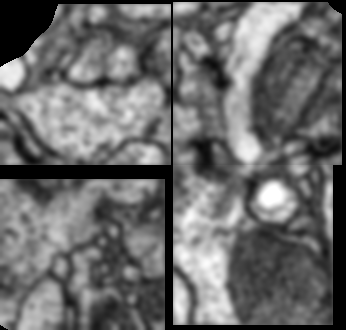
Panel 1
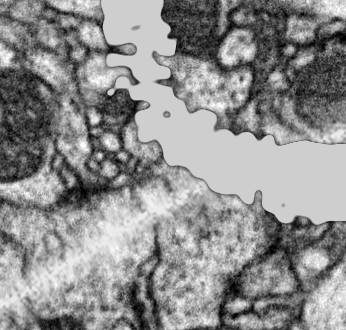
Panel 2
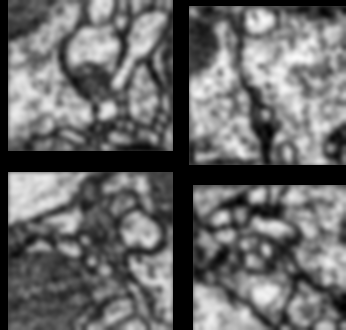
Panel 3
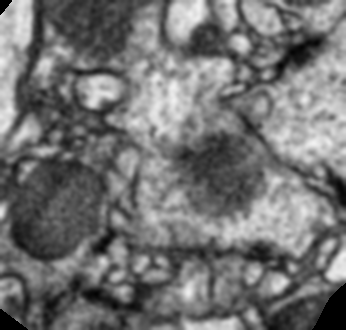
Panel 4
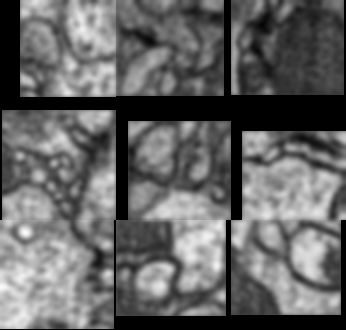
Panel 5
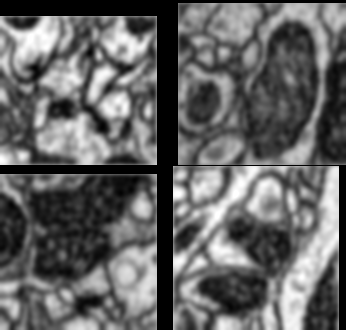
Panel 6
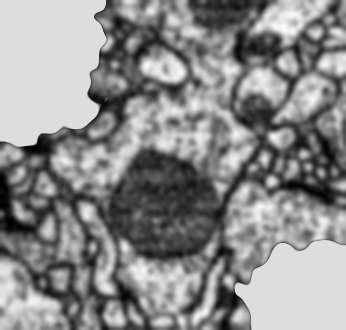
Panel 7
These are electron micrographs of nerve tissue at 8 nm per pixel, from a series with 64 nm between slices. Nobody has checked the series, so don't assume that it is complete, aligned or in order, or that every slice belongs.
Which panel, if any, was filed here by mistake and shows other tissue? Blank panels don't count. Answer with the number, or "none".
6

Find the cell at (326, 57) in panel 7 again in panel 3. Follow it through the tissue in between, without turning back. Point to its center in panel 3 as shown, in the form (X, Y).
(166, 1)

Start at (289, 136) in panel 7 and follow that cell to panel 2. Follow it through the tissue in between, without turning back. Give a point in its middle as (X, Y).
(110, 143)

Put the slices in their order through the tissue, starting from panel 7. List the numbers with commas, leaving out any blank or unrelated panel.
7, 4, 3, 2, 5, 1

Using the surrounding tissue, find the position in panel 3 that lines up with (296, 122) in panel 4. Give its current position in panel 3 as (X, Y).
(281, 56)

